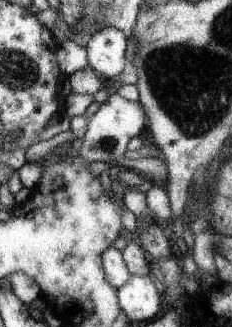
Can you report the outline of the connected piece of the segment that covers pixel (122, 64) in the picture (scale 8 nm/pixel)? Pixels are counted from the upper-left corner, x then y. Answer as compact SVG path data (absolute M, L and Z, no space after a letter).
M113 26L99 30L85 47L89 67L108 80L129 70L127 43L125 33Z

